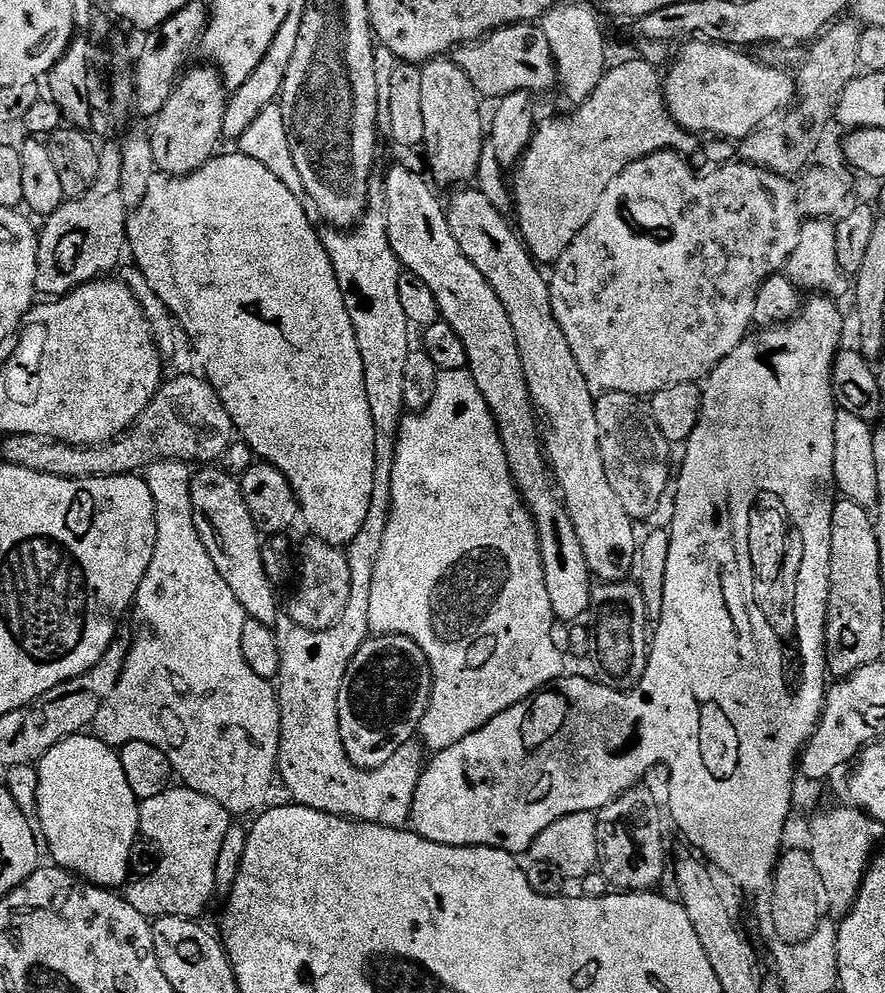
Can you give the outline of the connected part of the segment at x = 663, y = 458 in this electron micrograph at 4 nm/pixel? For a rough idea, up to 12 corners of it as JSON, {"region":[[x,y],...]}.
{"region":[[637,397],[595,399],[602,475],[629,517],[672,482],[672,445]]}

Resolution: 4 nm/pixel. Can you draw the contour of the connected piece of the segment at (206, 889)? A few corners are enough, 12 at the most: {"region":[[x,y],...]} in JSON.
{"region":[[169,786],[140,806],[160,847],[149,888],[126,899],[149,918],[200,918],[216,896],[234,817]]}

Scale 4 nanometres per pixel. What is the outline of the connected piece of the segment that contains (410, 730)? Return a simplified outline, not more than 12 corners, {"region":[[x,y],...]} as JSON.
{"region":[[373,635],[338,694],[350,762],[417,739],[432,671],[405,636]]}

